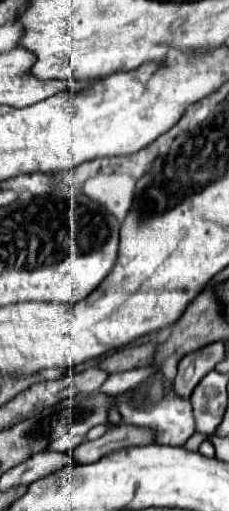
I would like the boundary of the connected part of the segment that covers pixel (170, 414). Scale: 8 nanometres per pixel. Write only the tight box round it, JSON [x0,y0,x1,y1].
[118,383,194,446]

